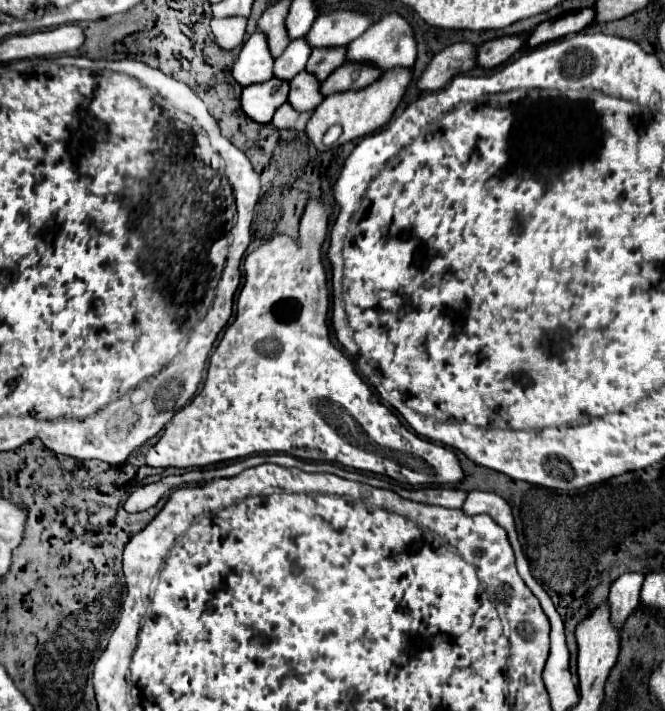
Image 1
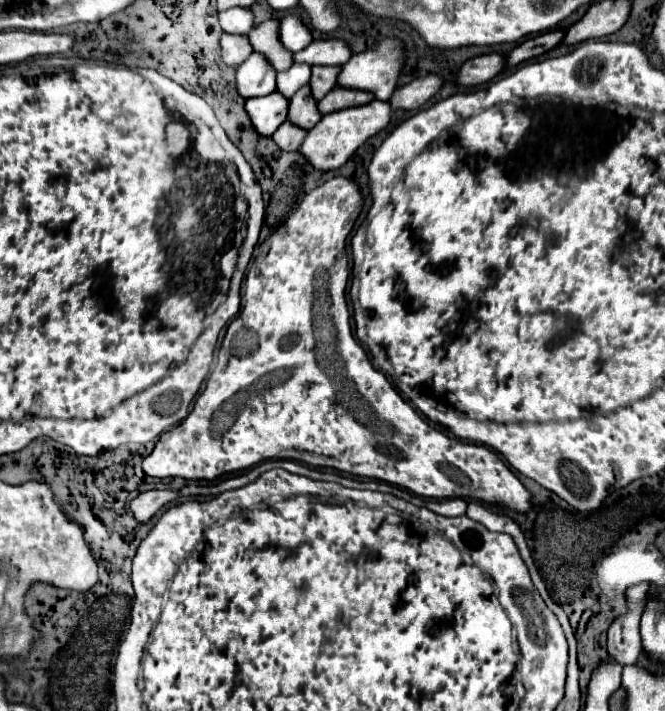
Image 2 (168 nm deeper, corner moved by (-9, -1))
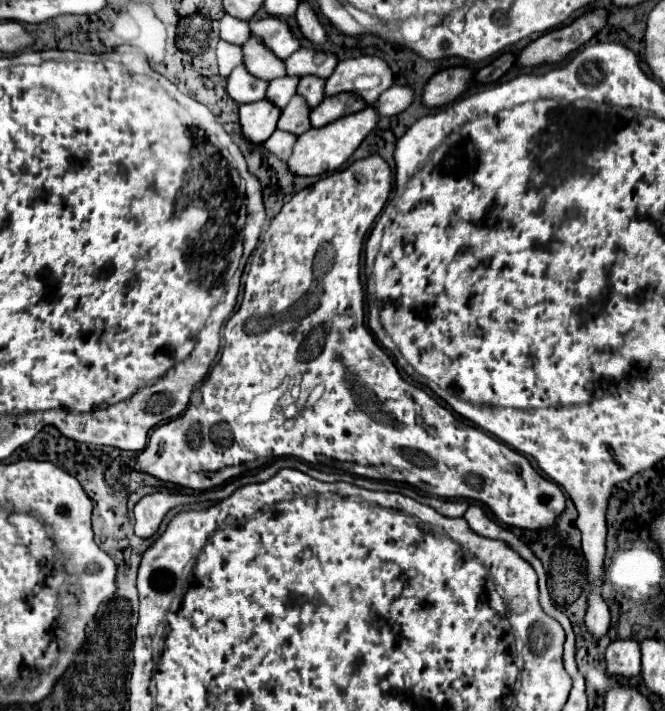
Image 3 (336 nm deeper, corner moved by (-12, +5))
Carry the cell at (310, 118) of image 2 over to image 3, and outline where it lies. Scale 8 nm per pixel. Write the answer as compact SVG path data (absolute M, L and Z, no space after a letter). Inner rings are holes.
M294 95L292 101L282 109L276 127L280 131L288 131L288 133L298 137L310 129L308 115L310 115L310 109L304 105L304 101L300 101L300 97Z

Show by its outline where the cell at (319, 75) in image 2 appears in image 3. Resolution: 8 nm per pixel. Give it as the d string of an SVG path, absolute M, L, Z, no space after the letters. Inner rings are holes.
M302 77L296 93L306 99L310 109L314 109L324 99L324 81L320 81L320 77Z

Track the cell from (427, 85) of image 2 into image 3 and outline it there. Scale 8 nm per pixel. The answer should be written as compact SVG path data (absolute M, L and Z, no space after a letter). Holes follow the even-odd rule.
M392 85L390 89L386 89L376 101L374 101L374 109L380 113L380 117L392 117L402 113L404 109L410 107L414 99L414 93L410 87L402 87L402 85Z

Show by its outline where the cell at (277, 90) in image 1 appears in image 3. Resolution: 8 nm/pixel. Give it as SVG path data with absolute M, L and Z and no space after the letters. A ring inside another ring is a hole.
M262 99L256 103L240 105L238 115L240 115L242 135L250 143L260 145L276 131L276 121L280 117L280 109L276 109L276 105L272 105L270 101Z

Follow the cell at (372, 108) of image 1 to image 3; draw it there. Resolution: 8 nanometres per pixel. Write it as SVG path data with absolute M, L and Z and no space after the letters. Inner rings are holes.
M366 107L360 113L354 113L352 117L342 117L340 121L334 121L328 127L320 127L320 129L312 127L308 133L296 139L292 157L286 163L288 171L298 177L316 177L340 169L350 159L350 155L358 149L358 145L366 139L366 135L376 127L376 123L378 123L376 109Z

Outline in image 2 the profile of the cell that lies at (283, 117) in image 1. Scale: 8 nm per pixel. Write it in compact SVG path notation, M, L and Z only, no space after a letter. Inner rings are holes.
M289 119L279 125L279 129L273 133L273 141L279 145L283 151L297 151L307 135L307 129L301 129L293 125Z

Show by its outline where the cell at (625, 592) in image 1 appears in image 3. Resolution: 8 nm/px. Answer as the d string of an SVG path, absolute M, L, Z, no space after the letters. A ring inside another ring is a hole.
M614 641L606 649L606 673L608 677L620 675L626 679L634 679L640 675L640 645L636 641Z

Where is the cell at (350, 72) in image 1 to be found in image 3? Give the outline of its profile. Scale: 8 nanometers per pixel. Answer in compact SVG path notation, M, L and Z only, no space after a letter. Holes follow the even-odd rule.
M340 93L340 97L326 97L316 109L310 111L310 125L320 129L340 117L358 113L364 107L364 101L360 101L360 97L352 97L350 93Z

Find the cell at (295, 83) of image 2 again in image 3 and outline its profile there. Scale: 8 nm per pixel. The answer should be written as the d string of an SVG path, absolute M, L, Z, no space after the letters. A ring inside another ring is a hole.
M288 75L272 81L268 85L268 91L266 91L266 101L270 101L272 105L284 109L284 105L288 105L288 101L292 99L292 95L296 93L298 81L300 79L294 79L294 77L288 77Z

